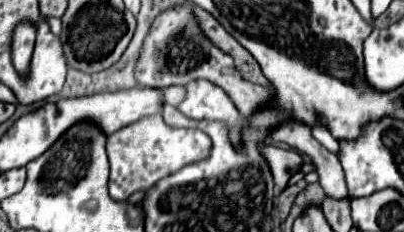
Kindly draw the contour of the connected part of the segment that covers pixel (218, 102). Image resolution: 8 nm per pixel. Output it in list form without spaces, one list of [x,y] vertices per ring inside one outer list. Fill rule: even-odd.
[[[191,81],[187,85],[187,97],[179,105],[179,111],[191,119],[225,123],[231,131],[231,143],[243,151],[243,119],[221,87],[209,81]]]

